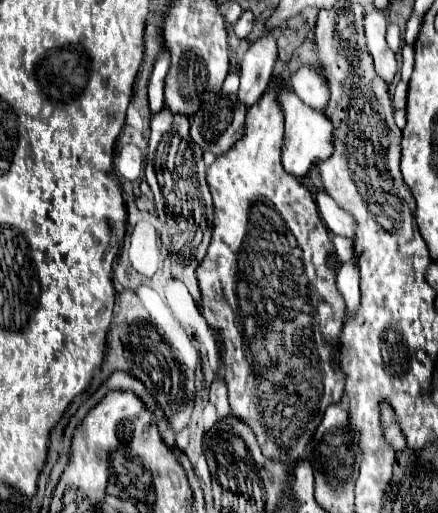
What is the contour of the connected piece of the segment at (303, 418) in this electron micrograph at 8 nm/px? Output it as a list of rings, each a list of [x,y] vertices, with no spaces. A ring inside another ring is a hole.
[[[272,80],[266,94],[256,102],[256,106],[252,106],[248,110],[248,118],[246,118],[246,134],[232,146],[232,150],[228,150],[228,154],[220,154],[212,166],[208,166],[208,186],[214,198],[214,230],[212,230],[212,242],[208,246],[208,252],[204,256],[204,260],[198,264],[196,268],[196,278],[198,278],[198,286],[200,286],[200,294],[202,300],[198,302],[198,310],[200,314],[206,318],[208,326],[212,328],[212,332],[216,332],[222,338],[222,354],[224,354],[224,382],[228,388],[228,402],[232,408],[232,416],[236,416],[238,420],[242,420],[244,424],[248,424],[252,428],[252,432],[258,438],[258,444],[262,448],[262,454],[270,460],[278,460],[286,466],[296,464],[302,454],[306,452],[306,446],[310,444],[318,424],[322,422],[324,410],[332,404],[338,402],[344,394],[344,372],[340,368],[340,364],[334,362],[334,354],[338,348],[338,338],[340,338],[340,330],[346,318],[346,306],[344,306],[344,298],[336,288],[336,270],[330,268],[328,258],[336,258],[334,254],[334,244],[328,236],[328,228],[324,226],[316,202],[310,194],[310,190],[298,182],[298,178],[294,178],[292,174],[288,174],[282,168],[280,162],[280,146],[282,146],[282,134],[284,134],[284,114],[280,114],[280,108],[276,106],[276,102],[272,102],[272,90],[280,90],[282,82]]]

